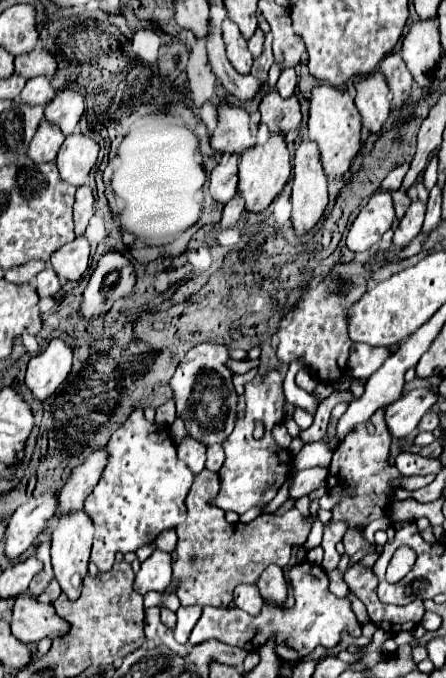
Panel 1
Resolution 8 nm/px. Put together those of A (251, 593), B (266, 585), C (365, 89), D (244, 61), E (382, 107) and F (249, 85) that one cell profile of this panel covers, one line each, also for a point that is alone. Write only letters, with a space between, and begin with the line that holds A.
A
B
C E
D
F

